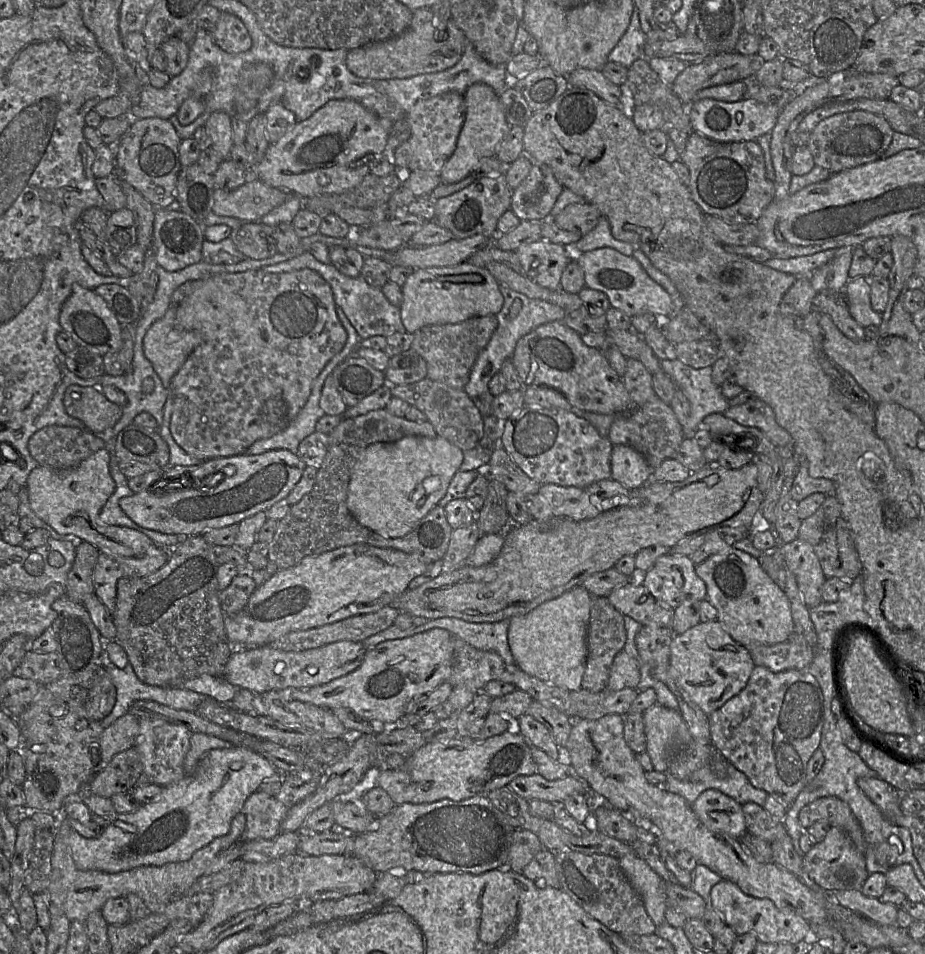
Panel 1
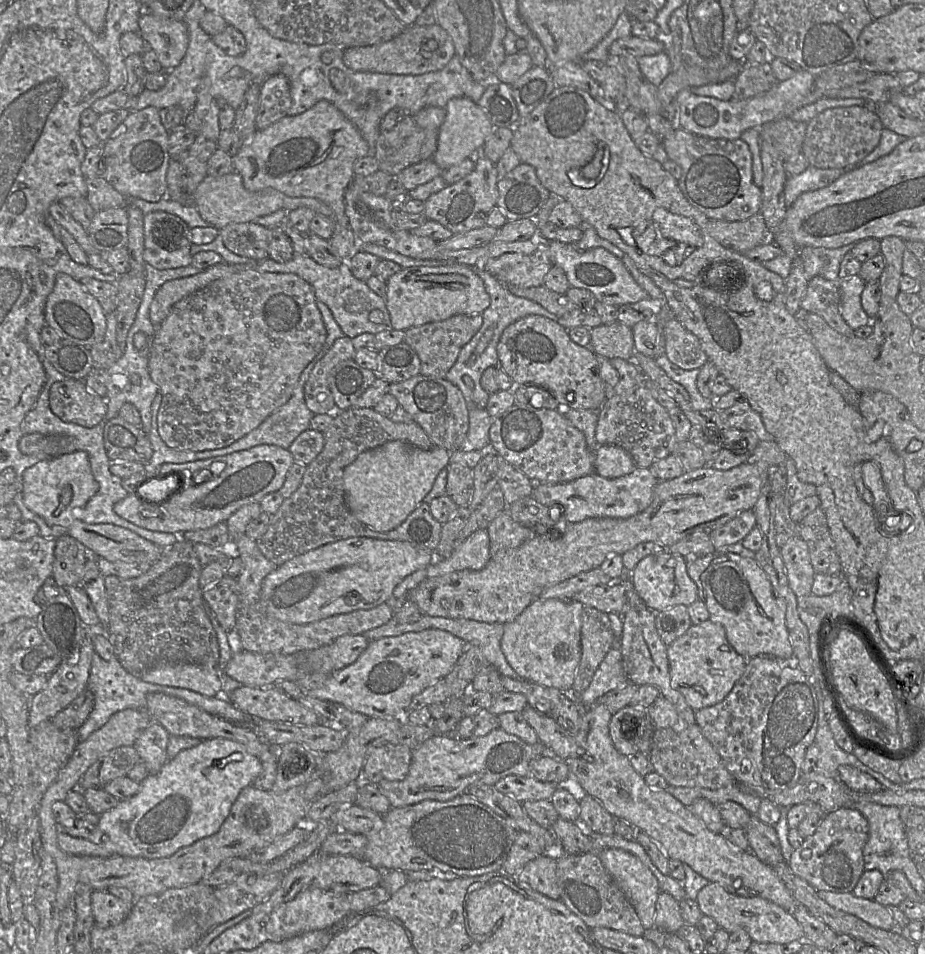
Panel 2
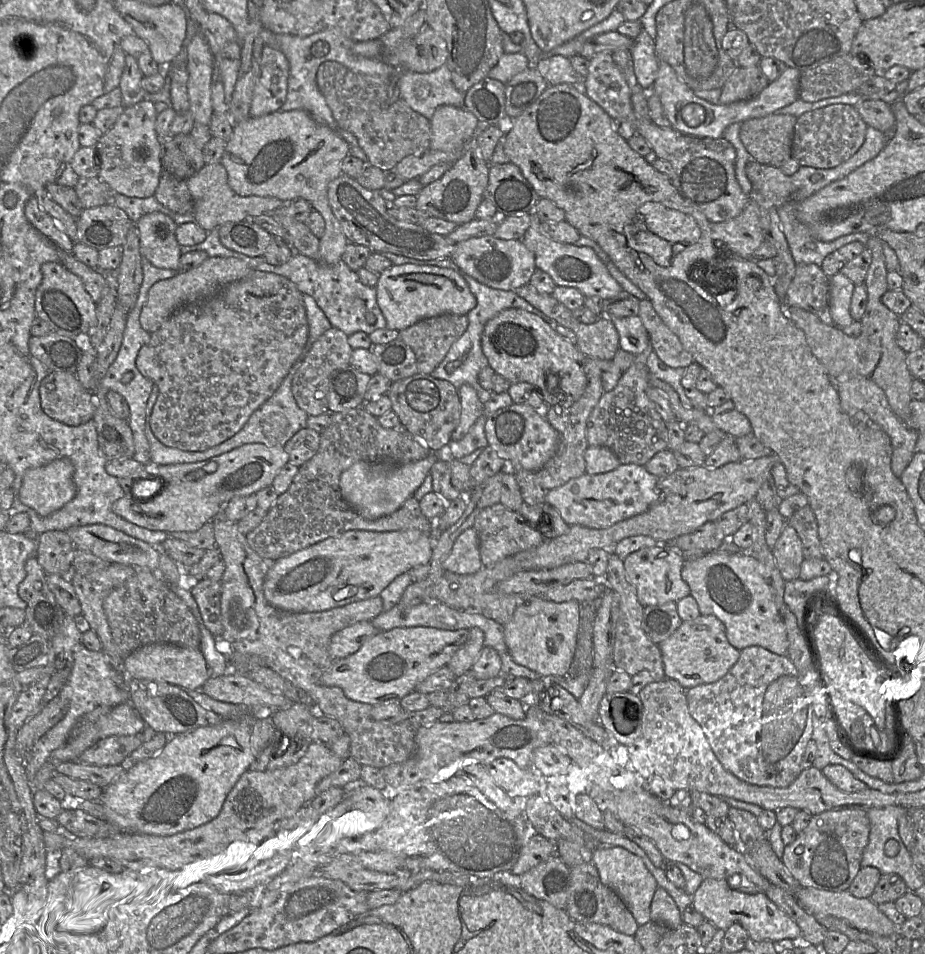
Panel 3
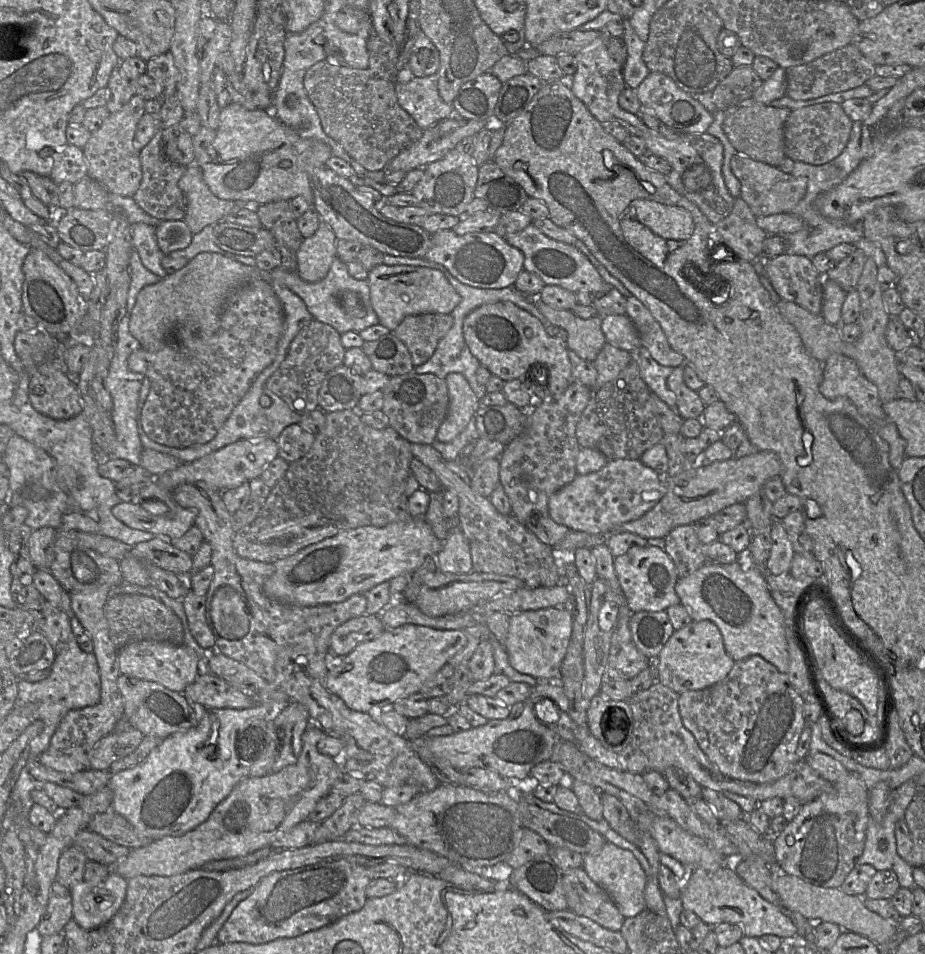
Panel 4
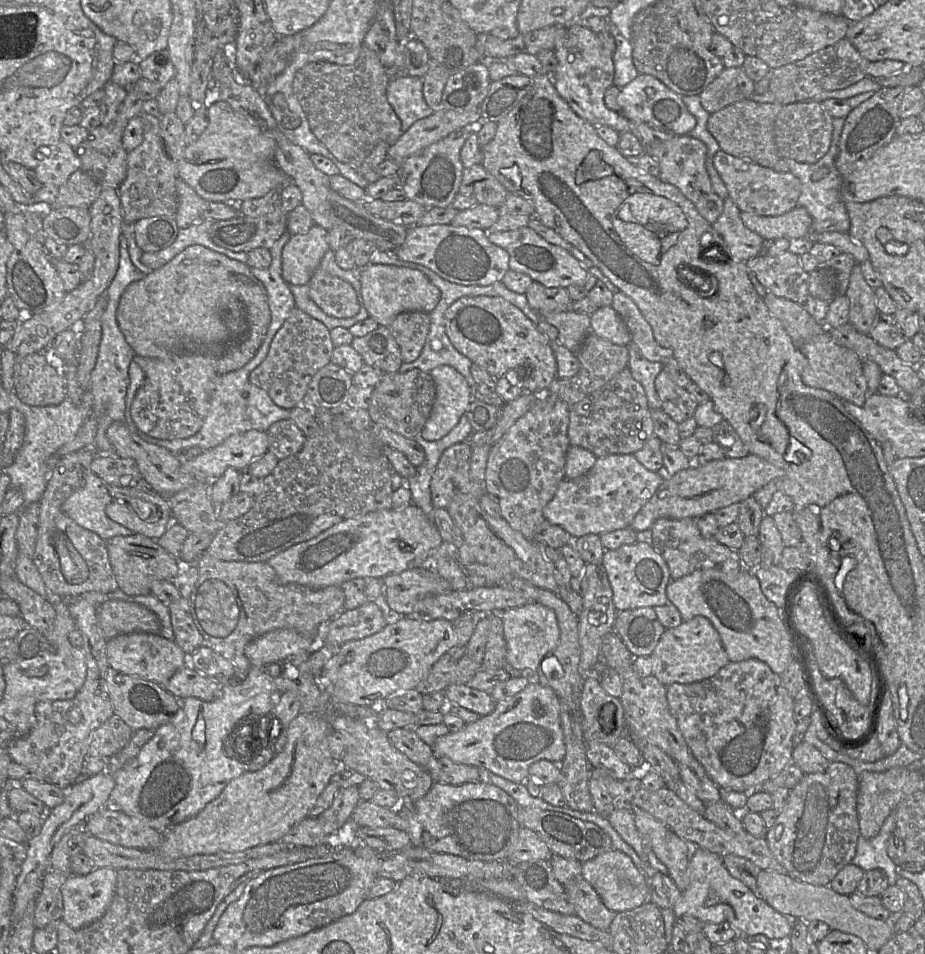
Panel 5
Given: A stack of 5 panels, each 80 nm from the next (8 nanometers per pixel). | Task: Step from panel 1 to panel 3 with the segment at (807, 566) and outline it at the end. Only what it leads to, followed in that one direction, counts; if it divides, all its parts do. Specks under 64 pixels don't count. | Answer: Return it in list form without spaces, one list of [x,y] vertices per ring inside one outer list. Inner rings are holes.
[[[789,525],[782,531],[773,547],[777,566],[785,582],[799,579],[803,555],[803,545],[797,532]]]

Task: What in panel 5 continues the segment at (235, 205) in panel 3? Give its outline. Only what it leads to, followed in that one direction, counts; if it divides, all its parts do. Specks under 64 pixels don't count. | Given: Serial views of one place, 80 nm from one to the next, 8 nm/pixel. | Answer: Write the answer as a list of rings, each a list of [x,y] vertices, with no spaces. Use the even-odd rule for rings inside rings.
[[[177,178],[176,189],[178,194],[178,209],[174,216],[178,227],[187,228],[195,223],[203,222],[201,220],[202,209],[209,206],[210,202],[199,196],[182,179]]]

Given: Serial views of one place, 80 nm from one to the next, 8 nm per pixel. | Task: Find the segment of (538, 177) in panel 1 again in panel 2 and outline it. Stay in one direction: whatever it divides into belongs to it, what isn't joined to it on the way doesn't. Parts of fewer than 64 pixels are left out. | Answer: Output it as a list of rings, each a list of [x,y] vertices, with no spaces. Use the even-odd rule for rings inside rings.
[[[521,163],[497,183],[497,206],[508,221],[535,219],[552,196],[539,181],[535,169]]]

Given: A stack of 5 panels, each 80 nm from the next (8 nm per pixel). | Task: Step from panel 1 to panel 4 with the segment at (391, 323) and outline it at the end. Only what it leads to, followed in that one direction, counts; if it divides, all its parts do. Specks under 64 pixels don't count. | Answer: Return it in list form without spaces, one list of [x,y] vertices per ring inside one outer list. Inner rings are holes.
[[[338,257],[332,262],[327,275],[322,280],[316,282],[303,280],[295,270],[286,270],[280,267],[273,270],[261,270],[259,268],[258,270],[260,272],[260,279],[267,281],[273,280],[286,286],[303,300],[307,310],[315,320],[330,325],[340,334],[349,331],[360,332],[372,325],[379,324],[378,316],[371,304],[368,282],[366,280],[358,280],[351,276],[347,270],[346,263]],[[345,291],[355,292],[365,311],[364,317],[355,317],[346,311],[341,300],[341,294]]]

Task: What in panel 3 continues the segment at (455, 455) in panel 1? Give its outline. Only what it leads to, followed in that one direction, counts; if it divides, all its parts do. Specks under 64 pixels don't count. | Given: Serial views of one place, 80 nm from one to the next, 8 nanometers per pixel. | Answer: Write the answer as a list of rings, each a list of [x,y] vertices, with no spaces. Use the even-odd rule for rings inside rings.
[[[431,452],[424,459],[403,465],[356,462],[340,477],[341,495],[347,504],[365,519],[375,520],[390,515],[398,510],[407,499],[413,497],[438,460],[438,455]]]

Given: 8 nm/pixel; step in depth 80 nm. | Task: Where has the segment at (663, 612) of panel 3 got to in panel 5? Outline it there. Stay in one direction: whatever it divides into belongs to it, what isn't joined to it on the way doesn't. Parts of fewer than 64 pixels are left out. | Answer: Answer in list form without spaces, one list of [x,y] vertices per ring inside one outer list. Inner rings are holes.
[[[644,607],[618,612],[612,632],[618,635],[628,651],[634,658],[637,658],[651,656],[665,630],[659,622],[654,609]]]

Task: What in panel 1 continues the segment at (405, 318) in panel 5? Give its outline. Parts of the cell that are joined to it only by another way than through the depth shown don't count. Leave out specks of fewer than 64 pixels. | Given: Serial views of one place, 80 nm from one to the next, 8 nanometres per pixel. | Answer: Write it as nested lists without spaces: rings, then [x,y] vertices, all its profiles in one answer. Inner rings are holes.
[[[496,315],[477,316],[453,324],[434,324],[413,333],[411,349],[426,362],[427,378],[455,389],[464,389],[480,353],[488,345],[496,331]]]

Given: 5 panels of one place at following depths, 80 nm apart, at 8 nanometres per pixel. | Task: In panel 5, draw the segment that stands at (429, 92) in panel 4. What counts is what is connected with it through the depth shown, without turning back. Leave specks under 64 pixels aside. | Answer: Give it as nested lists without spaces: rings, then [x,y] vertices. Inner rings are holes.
[[[404,74],[391,78],[386,95],[401,121],[403,131],[437,110],[430,107],[424,99],[422,77]]]

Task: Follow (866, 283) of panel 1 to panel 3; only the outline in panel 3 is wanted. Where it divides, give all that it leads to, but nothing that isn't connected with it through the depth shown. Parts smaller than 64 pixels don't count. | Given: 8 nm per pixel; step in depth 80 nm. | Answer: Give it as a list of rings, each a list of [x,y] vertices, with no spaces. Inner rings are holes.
[[[842,273],[829,280],[829,307],[835,325],[843,329],[853,321],[850,313],[851,298],[856,284]]]

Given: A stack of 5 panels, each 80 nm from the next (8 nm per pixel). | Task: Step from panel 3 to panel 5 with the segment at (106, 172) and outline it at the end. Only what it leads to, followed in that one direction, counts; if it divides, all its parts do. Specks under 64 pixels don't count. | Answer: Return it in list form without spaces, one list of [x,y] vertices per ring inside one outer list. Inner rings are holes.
[[[132,87],[128,88],[128,93],[121,105],[120,112],[113,123],[88,131],[88,136],[75,152],[81,162],[81,170],[94,178],[100,185],[110,186],[114,189],[125,180],[127,175],[127,155],[128,151],[122,143],[122,136],[128,122],[140,115],[143,111],[143,100],[138,97]]]

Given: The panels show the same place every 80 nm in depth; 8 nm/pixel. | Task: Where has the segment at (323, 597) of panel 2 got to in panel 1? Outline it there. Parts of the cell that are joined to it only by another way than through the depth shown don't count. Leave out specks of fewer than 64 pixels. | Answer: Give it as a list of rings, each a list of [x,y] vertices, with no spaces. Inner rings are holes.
[[[354,544],[310,555],[293,567],[278,570],[257,587],[240,612],[225,615],[226,633],[233,643],[261,647],[291,632],[373,613],[392,605],[408,590],[411,580],[429,568],[415,555],[369,544]]]

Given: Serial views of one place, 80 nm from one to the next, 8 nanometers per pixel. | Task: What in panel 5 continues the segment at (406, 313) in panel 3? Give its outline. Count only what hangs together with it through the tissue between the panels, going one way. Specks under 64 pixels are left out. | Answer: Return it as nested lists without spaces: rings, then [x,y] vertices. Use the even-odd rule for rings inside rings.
[[[369,264],[361,270],[362,299],[369,315],[380,326],[388,327],[403,312],[433,311],[441,298],[440,290],[419,270],[394,265]]]

